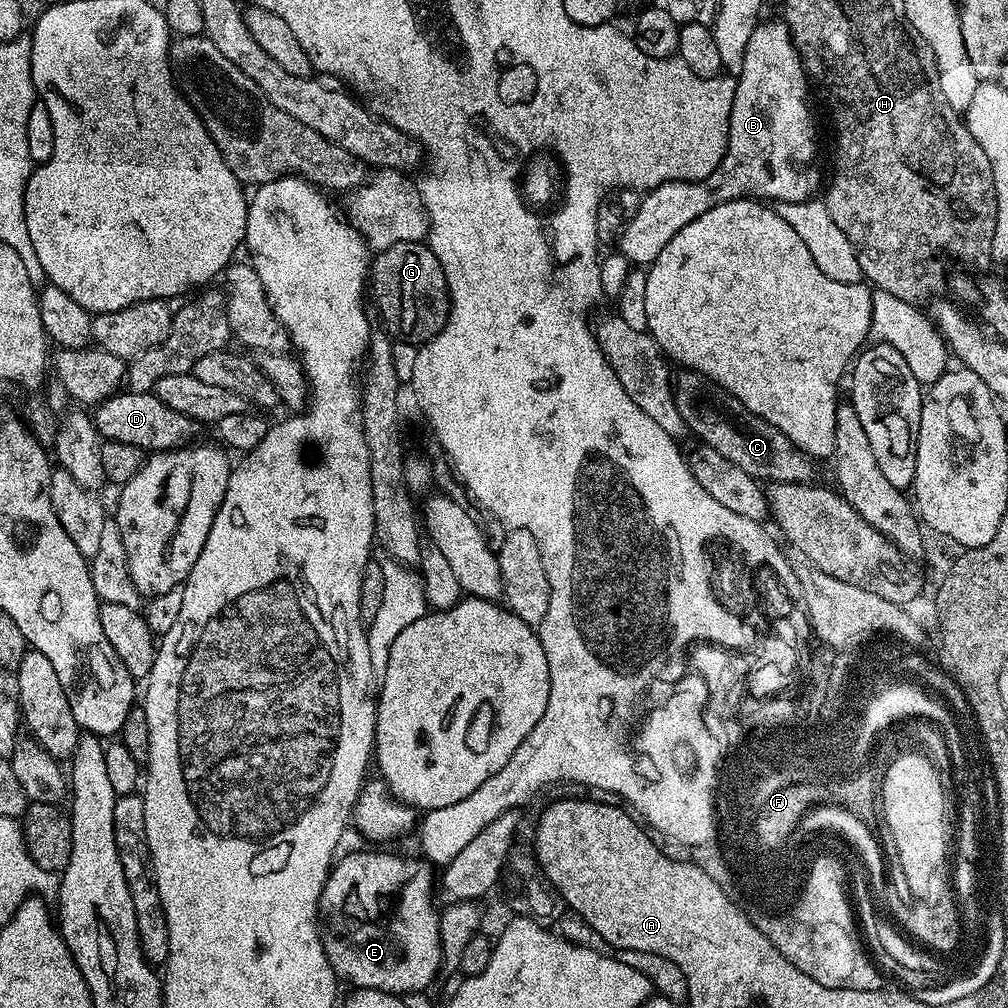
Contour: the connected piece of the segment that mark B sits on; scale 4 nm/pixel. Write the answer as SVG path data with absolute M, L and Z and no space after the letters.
M783 19L766 20L757 23L754 34L750 34L742 70L735 77L736 93L734 106L730 110L728 149L705 180L667 180L643 193L638 214L624 223L618 241L618 250L629 265L651 266L658 254L662 254L662 246L666 246L666 242L670 242L670 238L674 238L682 226L690 226L694 218L702 218L702 214L706 214L706 210L714 210L714 206L745 198L781 204L802 202L813 199L821 191L822 176L820 180L820 168L816 165L816 128L812 125L812 112L808 109L810 84L806 79L804 64L796 53L792 36Z

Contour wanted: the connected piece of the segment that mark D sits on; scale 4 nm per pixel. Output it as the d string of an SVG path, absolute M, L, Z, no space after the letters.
M121 390L115 396L107 396L101 404L95 406L94 419L96 431L104 440L126 442L149 453L170 452L174 448L191 445L197 439L196 421L186 418L186 414L178 414L178 410L170 410L170 406L166 406L152 392Z

